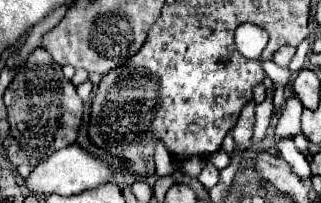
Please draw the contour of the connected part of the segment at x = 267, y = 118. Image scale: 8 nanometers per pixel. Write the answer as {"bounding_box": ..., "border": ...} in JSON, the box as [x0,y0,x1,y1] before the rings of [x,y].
{"bounding_box":[253,97,273,143],"border":[[[265,97],[265,101],[255,107],[255,113],[257,113],[257,123],[255,123],[253,143],[261,141],[265,137],[265,131],[271,123],[271,115],[273,115],[273,97]]]}

